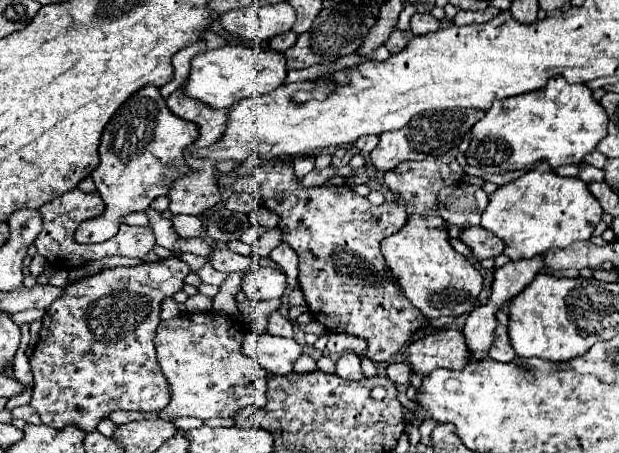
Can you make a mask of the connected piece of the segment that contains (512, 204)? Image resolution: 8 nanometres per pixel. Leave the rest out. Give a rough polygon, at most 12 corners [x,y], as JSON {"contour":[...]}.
{"contour":[[543,159],[499,187],[483,229],[513,261],[589,239],[603,209]]}

